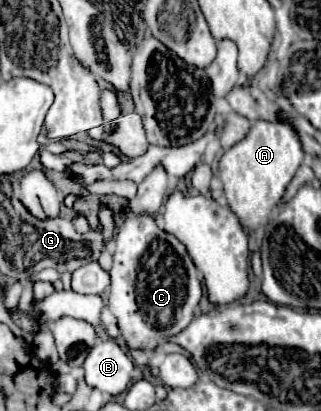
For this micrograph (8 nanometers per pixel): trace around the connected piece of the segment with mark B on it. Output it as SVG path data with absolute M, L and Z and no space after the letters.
M99 341L83 363L85 383L109 395L121 395L133 381L135 365L129 355L113 341Z

